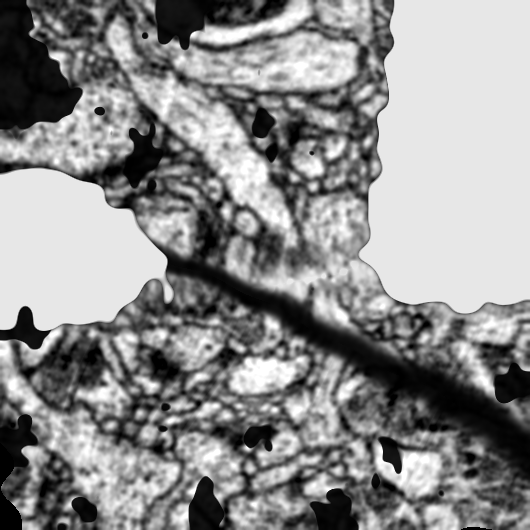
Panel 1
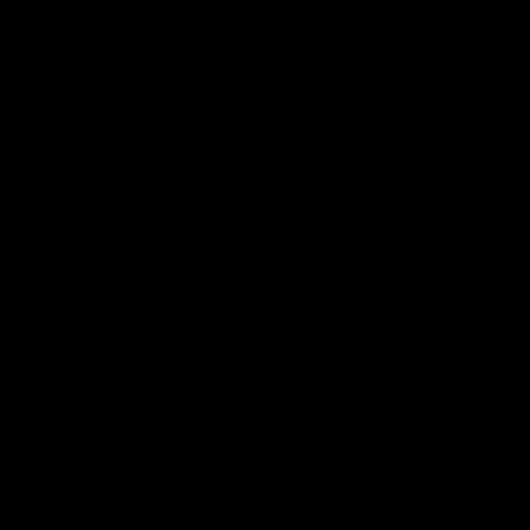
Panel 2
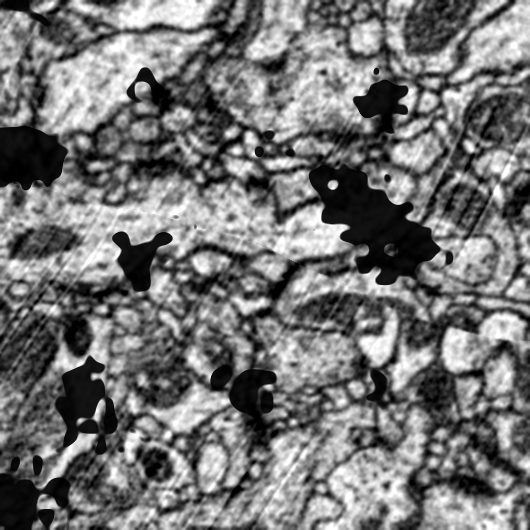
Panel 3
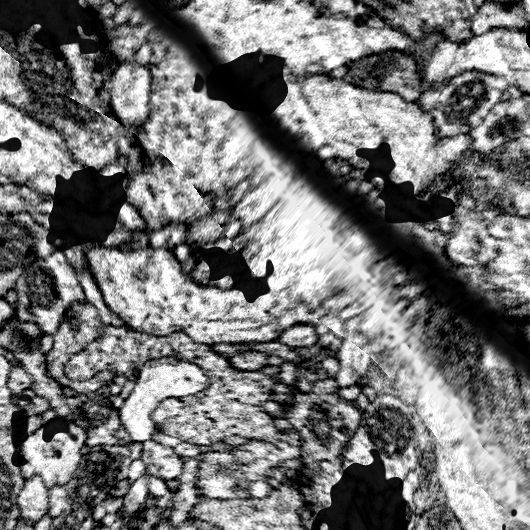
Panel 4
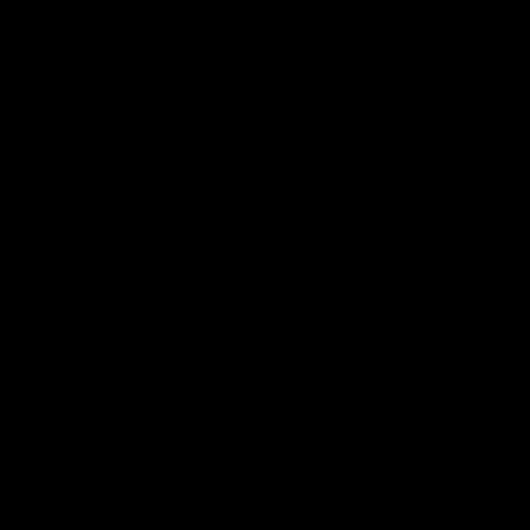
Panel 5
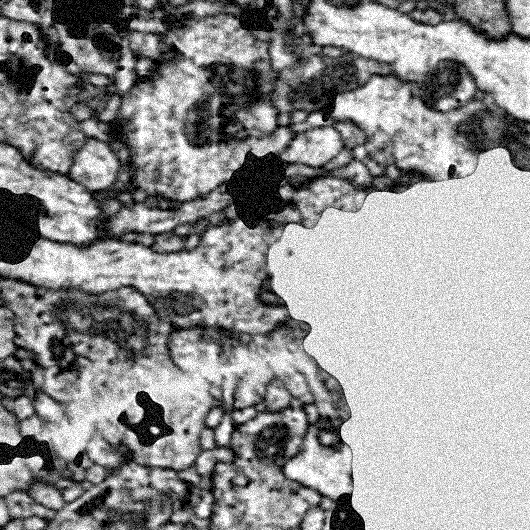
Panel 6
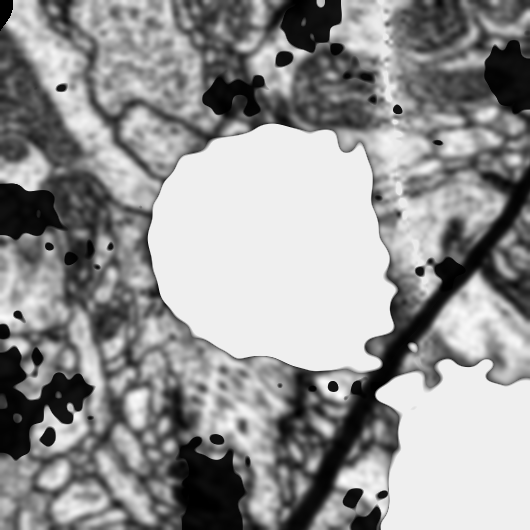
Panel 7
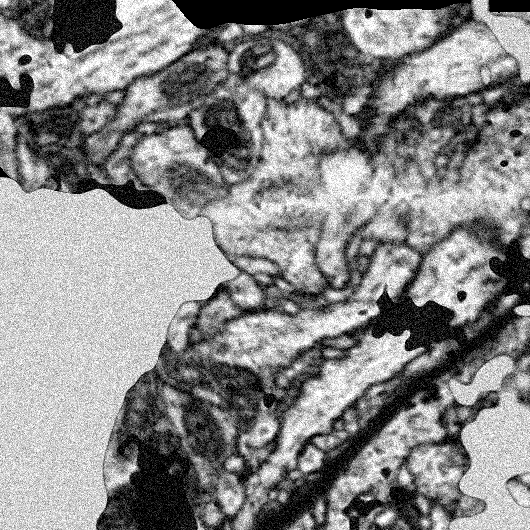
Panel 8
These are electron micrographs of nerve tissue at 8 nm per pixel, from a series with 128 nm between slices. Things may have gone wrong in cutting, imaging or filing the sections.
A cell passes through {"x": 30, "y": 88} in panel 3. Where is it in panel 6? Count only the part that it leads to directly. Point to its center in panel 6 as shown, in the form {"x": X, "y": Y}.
{"x": 449, "y": 87}

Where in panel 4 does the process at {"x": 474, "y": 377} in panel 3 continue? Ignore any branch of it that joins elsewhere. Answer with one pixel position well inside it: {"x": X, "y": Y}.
{"x": 58, "y": 495}

